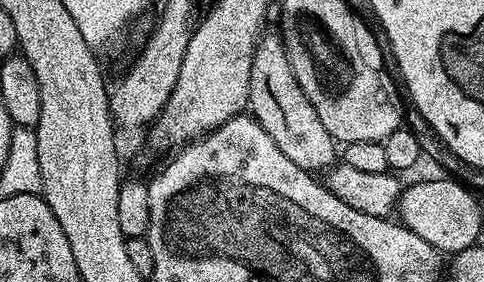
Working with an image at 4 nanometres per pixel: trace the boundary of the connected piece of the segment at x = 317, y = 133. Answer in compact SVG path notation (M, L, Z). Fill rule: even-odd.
M276 33L268 34L261 34L250 61L250 114L258 121L258 125L262 125L262 129L266 129L266 133L270 133L274 145L278 145L278 149L282 149L282 153L286 153L286 157L290 157L294 165L309 173L327 172L337 162L338 143L326 131L314 106L302 91L281 36Z

